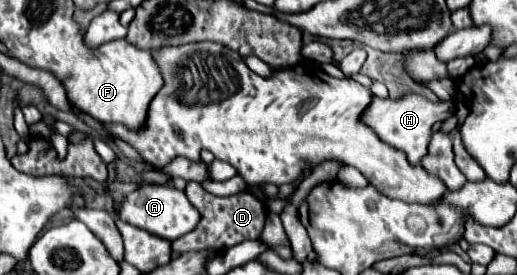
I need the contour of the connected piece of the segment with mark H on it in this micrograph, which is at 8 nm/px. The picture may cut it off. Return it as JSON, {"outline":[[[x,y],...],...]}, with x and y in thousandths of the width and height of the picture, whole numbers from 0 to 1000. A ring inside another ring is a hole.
{"outline":[[[783,345],[779,360],[733,360],[725,353],[706,411],[702,447],[714,455],[745,520],[779,542],[787,556],[787,578],[807,600],[814,571],[826,556],[826,527],[834,505],[834,462],[841,440],[857,440],[872,418],[872,375],[868,367],[845,367],[834,375],[814,345]]]}

